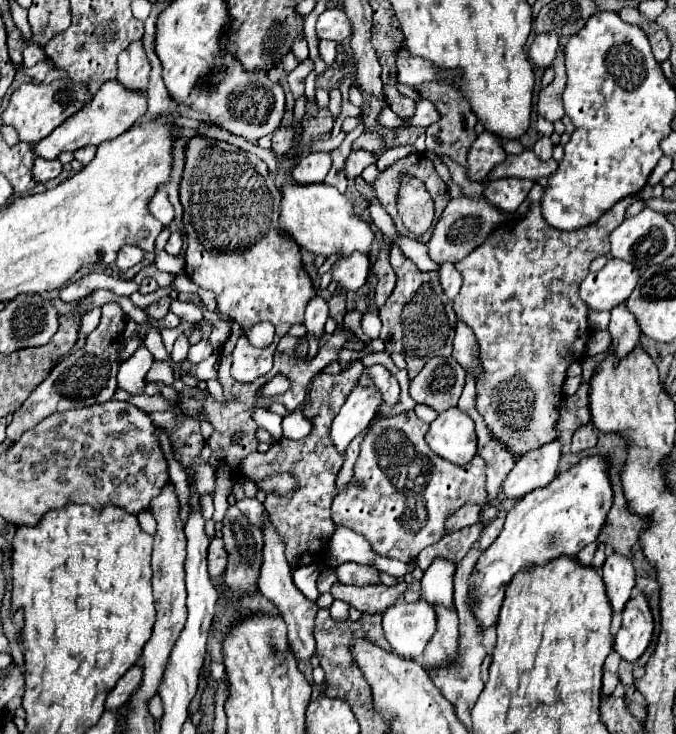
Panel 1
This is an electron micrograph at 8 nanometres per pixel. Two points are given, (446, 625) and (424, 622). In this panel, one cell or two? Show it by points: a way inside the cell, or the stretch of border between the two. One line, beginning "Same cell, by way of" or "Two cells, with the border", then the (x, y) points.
Two cells, with the border (420, 660), (423, 656), (423, 651), (426, 650), (427, 643), (430, 642), (431, 637), (435, 634), (436, 631), (436, 615), (433, 606)

